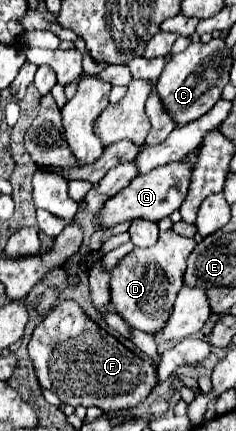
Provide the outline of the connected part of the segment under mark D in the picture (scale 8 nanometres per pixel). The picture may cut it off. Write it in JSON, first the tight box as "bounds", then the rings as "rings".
{"bounds":[111,229,195,335],"rings":[[[173,229],[159,235],[153,249],[133,249],[111,269],[111,305],[113,309],[135,329],[149,335],[159,331],[167,321],[175,297],[183,287],[185,259],[193,251],[195,241],[191,237],[177,235]]]}

